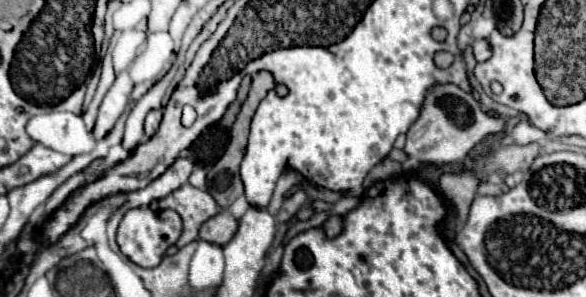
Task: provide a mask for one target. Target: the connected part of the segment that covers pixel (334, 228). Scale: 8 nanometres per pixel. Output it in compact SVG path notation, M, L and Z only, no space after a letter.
M330 214L330 216L322 222L320 228L324 230L324 234L326 234L328 238L336 238L336 236L342 232L342 216Z

